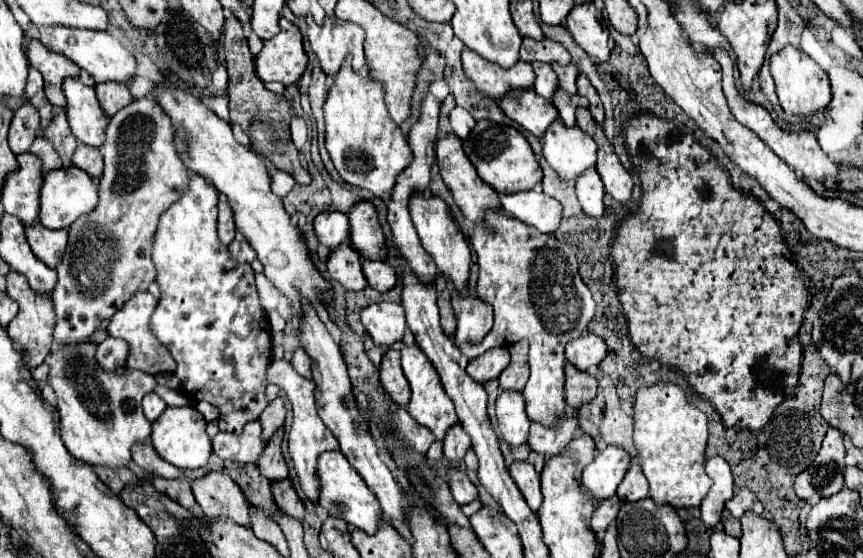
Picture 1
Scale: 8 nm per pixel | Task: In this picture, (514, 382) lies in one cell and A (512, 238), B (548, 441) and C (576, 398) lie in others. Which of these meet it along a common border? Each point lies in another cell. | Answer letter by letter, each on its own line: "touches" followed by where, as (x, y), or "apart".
A: touches (527, 358)
B: apart
C: apart

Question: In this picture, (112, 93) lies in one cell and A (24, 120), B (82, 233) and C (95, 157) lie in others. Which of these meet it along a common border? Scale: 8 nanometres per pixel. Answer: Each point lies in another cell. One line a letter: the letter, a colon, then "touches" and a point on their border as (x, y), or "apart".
A: apart
B: touches (122, 108)
C: apart

